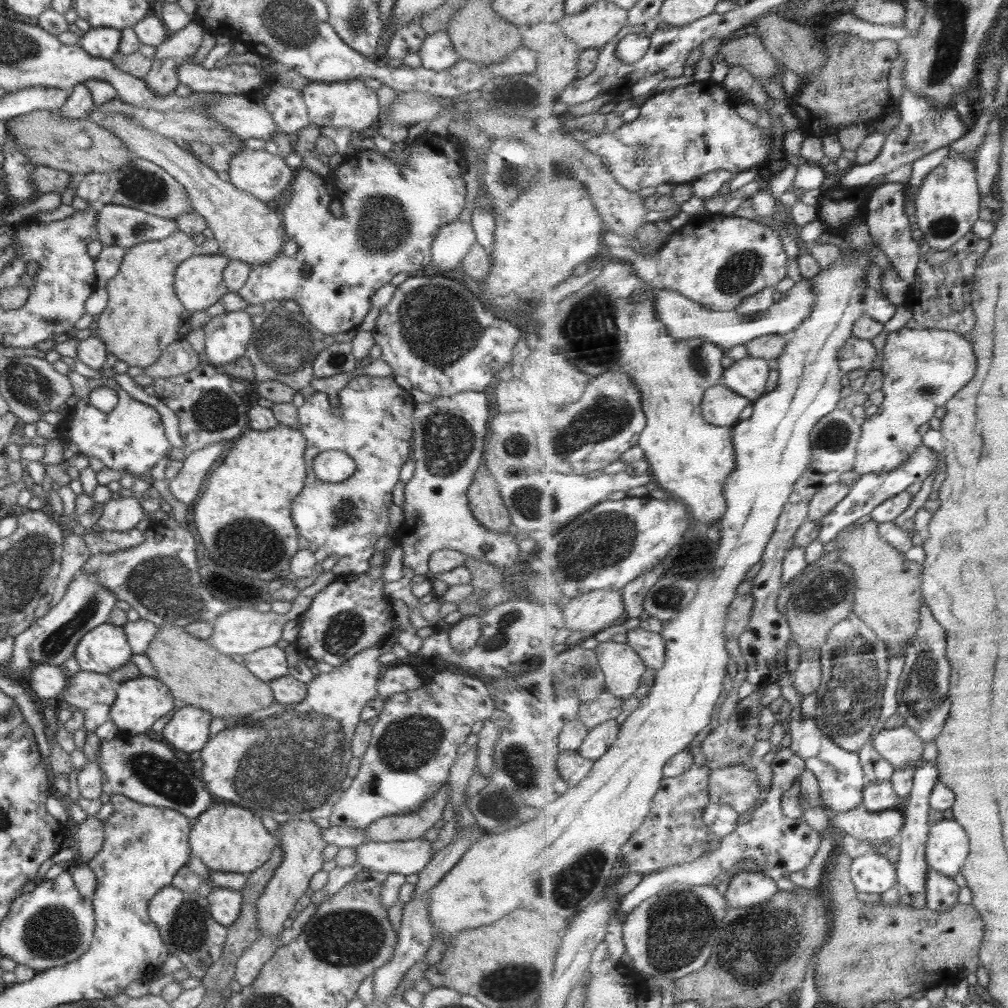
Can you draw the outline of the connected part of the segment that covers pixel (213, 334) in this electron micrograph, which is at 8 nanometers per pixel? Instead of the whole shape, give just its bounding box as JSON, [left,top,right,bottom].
[203,311,253,365]

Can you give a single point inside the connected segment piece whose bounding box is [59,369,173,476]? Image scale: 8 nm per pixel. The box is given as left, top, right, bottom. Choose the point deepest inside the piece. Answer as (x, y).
(130, 438)

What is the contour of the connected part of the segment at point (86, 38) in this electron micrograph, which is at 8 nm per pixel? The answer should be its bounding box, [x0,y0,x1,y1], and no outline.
[77,27,120,59]

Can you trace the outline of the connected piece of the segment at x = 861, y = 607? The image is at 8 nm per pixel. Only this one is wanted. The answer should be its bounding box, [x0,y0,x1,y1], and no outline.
[831,519,926,657]

